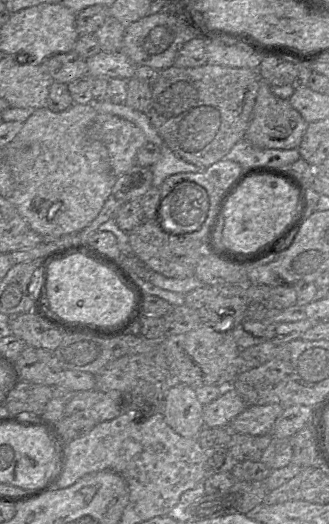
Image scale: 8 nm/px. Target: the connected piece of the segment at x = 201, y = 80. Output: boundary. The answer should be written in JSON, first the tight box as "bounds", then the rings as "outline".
{"bounds":[146,63,260,170],"outline":[[[206,63],[198,67],[177,67],[172,65],[158,70],[159,76],[151,85],[152,98],[146,115],[166,145],[181,159],[205,170],[224,159],[230,149],[244,139],[257,92],[260,76],[257,70]]]}

